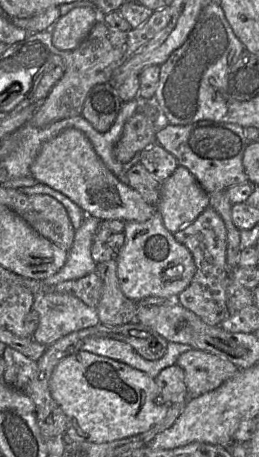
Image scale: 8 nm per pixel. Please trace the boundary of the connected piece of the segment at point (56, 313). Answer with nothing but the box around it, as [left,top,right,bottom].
[32,293,98,346]

